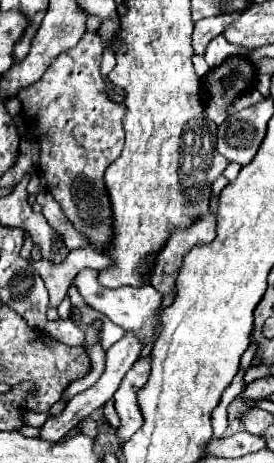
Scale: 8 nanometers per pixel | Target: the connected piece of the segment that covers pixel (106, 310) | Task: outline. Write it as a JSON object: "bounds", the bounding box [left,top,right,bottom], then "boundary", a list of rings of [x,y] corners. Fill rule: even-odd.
{"bounds":[75,268,163,342],"boundary":[[[83,268],[75,276],[75,286],[77,286],[79,294],[83,296],[83,300],[91,308],[95,308],[103,316],[107,316],[111,322],[119,324],[123,330],[133,332],[133,334],[139,334],[139,338],[145,338],[145,342],[149,342],[153,338],[153,330],[157,326],[157,314],[155,314],[155,310],[159,308],[159,302],[161,302],[163,296],[153,286],[105,288],[105,286],[99,284],[97,276],[99,276],[99,270],[91,270],[91,268]]]}

